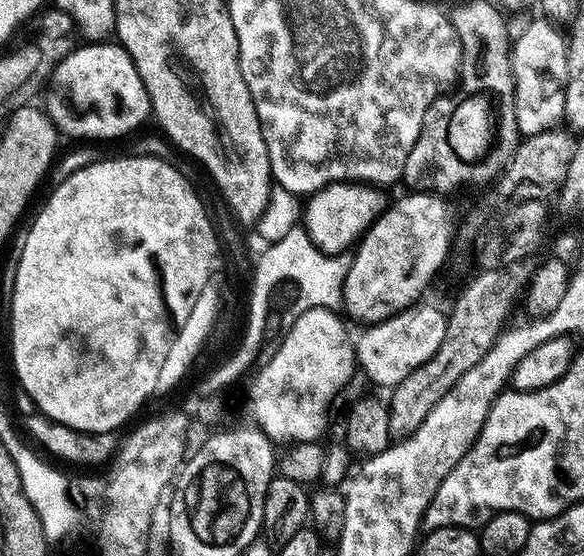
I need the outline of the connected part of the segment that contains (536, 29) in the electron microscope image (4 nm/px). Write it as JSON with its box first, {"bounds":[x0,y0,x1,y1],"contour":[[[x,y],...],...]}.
{"bounds":[512,18,568,137],"contour":[[[538,18],[512,42],[515,116],[520,134],[525,137],[558,128],[564,120],[565,89],[568,83],[567,39],[552,20]]]}

